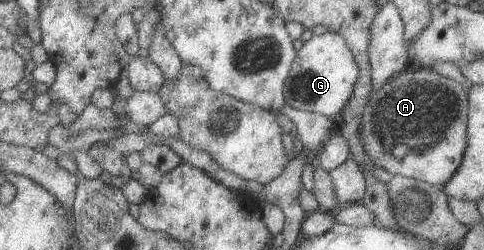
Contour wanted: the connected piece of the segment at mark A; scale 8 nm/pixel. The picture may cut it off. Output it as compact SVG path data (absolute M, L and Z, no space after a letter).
M430 68L408 69L371 93L361 113L361 142L375 167L442 186L466 149L467 111L467 91L460 83L436 75Z

